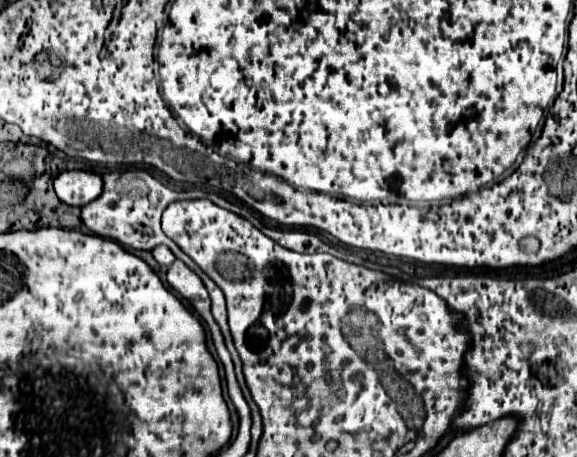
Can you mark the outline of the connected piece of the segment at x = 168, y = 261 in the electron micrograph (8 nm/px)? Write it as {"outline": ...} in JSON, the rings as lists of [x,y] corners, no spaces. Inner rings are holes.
{"outline":[[[158,245],[158,247],[152,251],[152,255],[154,255],[154,259],[156,259],[160,265],[172,265],[174,259],[176,259],[166,245]]]}

